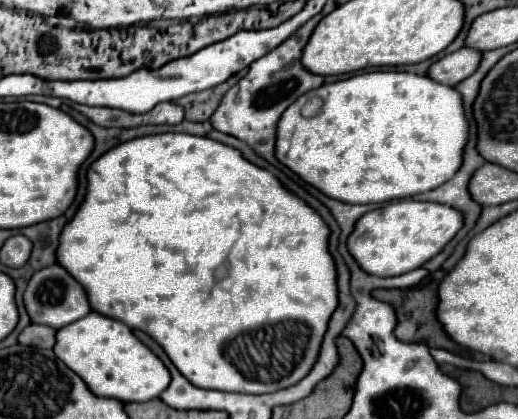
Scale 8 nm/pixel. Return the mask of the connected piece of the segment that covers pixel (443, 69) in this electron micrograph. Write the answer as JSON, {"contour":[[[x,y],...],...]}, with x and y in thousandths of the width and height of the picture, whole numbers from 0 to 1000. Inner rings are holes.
{"contour":[[[890,115],[882,124],[855,134],[851,143],[844,143],[828,162],[824,181],[840,186],[844,196],[855,196],[863,205],[882,205],[890,191],[905,186],[925,162],[929,134],[932,134],[932,124],[925,124],[925,119]]]}

